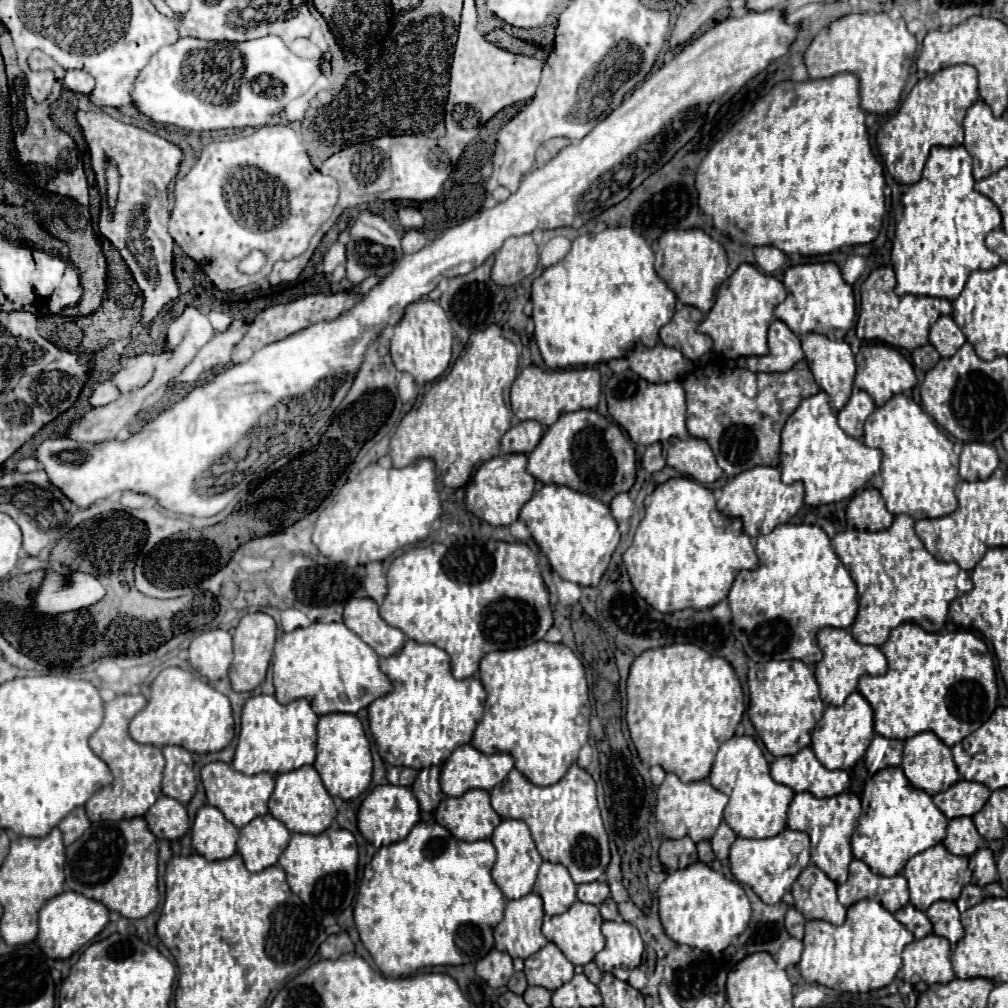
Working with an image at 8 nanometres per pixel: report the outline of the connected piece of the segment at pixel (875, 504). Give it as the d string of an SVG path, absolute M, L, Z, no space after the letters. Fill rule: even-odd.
M865 488L847 506L847 522L857 530L887 530L893 522L893 514L885 508L885 500L879 490Z

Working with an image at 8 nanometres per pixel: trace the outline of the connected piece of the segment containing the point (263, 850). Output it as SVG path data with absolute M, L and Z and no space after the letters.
M271 814L257 816L247 826L239 828L237 852L249 872L261 872L267 866L277 864L289 838L291 832L277 818Z

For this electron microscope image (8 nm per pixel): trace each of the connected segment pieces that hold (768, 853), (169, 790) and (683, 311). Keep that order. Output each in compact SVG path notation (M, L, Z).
M787 828L773 838L763 838L763 840L737 838L731 846L729 862L733 876L741 884L751 886L753 892L765 904L777 904L783 898L783 894L791 890L801 870L809 864L809 836L805 832L795 832Z
M165 746L165 770L163 770L163 794L187 804L195 794L193 758L181 746Z
M681 306L673 320L661 328L659 338L665 346L681 350L687 360L697 362L703 354L711 350L711 342L707 342L705 334L697 332L699 322L703 320L703 312L693 306Z

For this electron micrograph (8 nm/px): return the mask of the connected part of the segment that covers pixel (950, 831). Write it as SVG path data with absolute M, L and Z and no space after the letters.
M961 816L961 818L953 818L949 820L947 826L947 838L943 840L943 846L955 854L955 856L969 856L973 852L977 852L981 848L983 840L973 824L971 818Z

